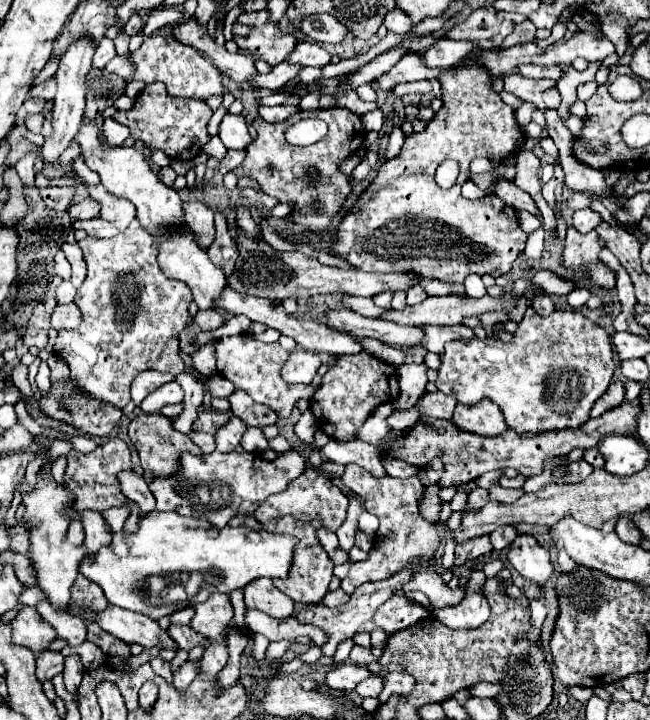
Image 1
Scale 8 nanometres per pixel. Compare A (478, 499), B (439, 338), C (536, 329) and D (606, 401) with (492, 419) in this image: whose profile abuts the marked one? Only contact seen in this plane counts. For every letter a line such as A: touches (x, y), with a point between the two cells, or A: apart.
A: apart
B: apart
C: touches (491, 402)
D: apart

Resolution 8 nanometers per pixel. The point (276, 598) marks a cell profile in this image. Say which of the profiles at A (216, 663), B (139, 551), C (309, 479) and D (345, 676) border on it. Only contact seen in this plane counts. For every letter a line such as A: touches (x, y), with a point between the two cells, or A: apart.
A: apart
B: touches (258, 578)
C: touches (285, 594)
D: apart

